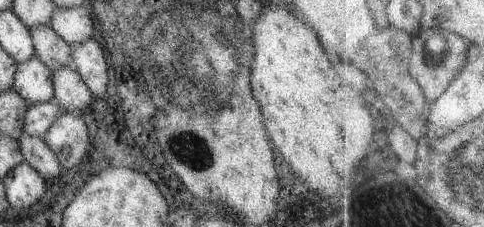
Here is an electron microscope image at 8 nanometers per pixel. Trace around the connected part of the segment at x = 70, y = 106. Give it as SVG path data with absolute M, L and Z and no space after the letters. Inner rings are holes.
M62 67L51 72L54 98L63 112L82 113L92 103L92 93L74 69Z

